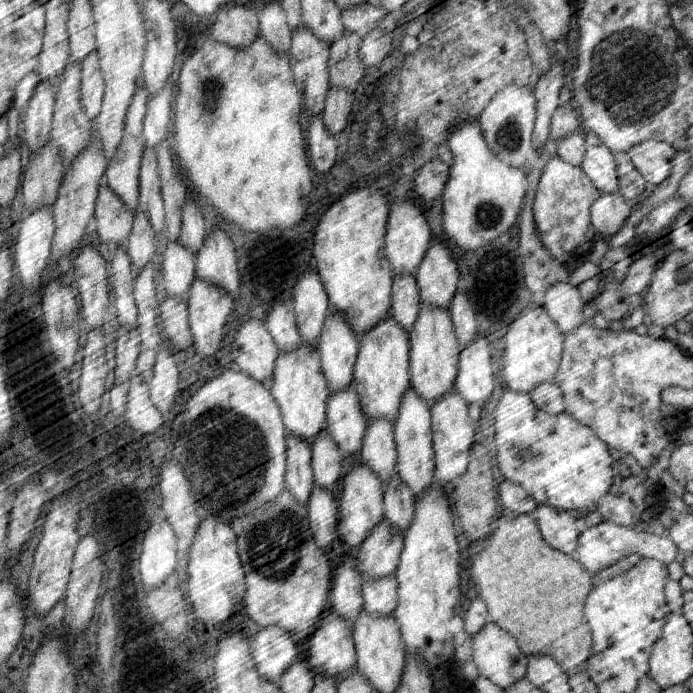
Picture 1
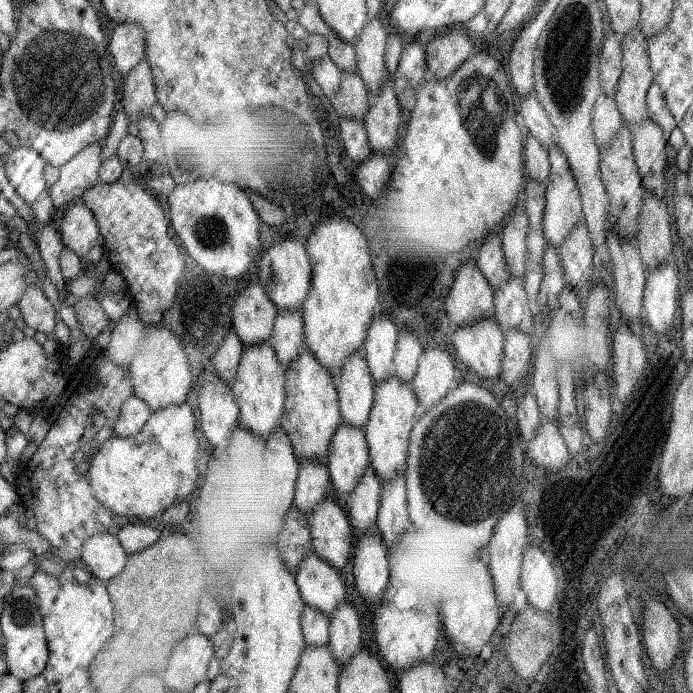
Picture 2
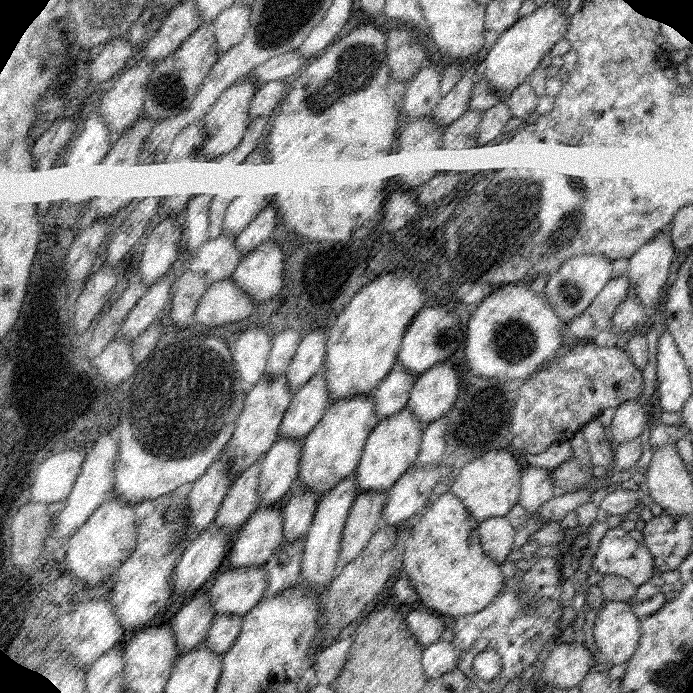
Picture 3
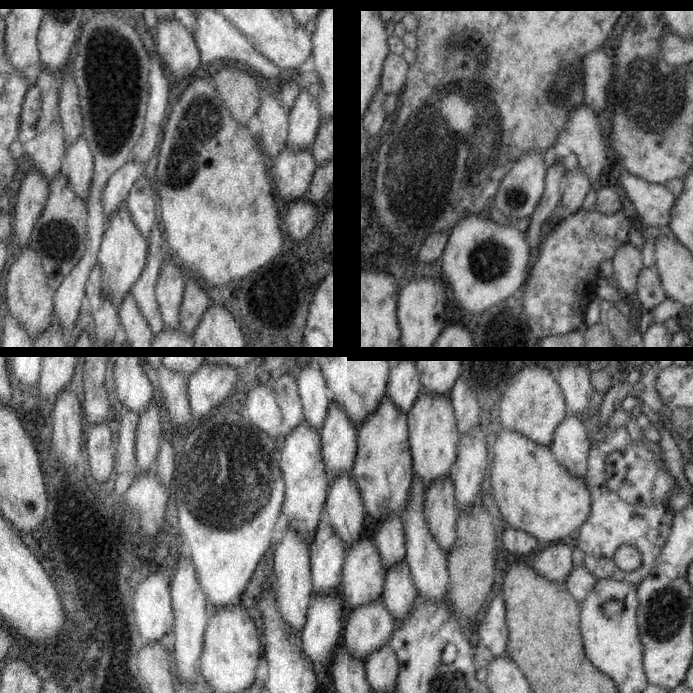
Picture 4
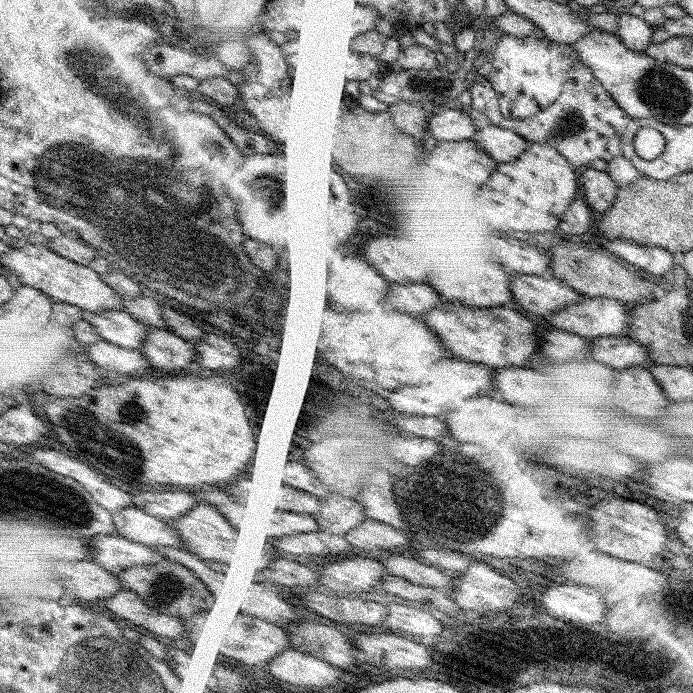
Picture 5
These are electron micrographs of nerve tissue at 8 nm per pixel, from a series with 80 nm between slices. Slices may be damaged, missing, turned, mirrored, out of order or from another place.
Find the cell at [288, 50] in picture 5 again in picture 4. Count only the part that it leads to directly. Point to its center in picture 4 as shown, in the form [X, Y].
[627, 262]

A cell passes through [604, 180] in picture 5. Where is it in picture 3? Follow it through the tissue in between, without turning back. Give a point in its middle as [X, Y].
[427, 627]

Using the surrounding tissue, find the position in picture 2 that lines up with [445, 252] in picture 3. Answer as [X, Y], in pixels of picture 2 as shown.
[315, 205]

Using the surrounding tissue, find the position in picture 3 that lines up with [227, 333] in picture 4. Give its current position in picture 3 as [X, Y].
[268, 289]

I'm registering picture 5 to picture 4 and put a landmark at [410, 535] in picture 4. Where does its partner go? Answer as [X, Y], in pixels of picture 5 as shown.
[544, 323]

